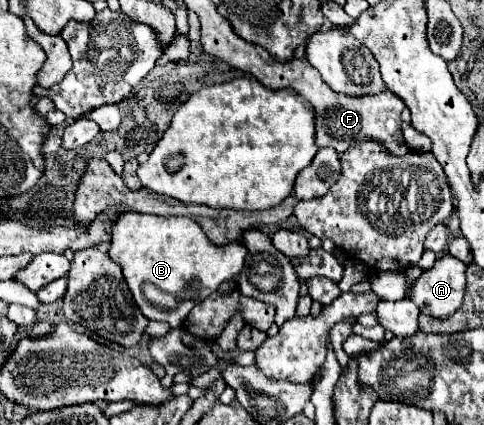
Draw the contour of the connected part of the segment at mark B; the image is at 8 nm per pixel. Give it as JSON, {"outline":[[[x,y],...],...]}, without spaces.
{"outline":[[[130,211],[118,217],[108,255],[122,265],[124,279],[146,319],[182,327],[194,305],[242,271],[248,251],[240,241],[226,247],[212,245],[190,217],[156,217]]]}

